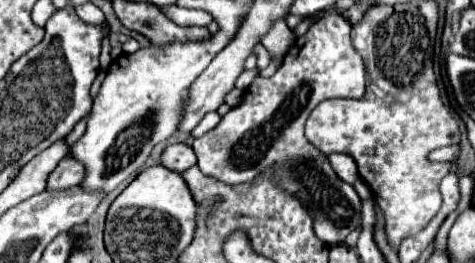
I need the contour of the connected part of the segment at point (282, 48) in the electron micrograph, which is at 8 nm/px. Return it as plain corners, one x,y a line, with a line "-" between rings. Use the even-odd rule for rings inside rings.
277,19
271,27
271,33
265,35
263,47
267,49
271,59
283,59
283,55
289,51
289,47
295,43
293,31
287,27
285,19

